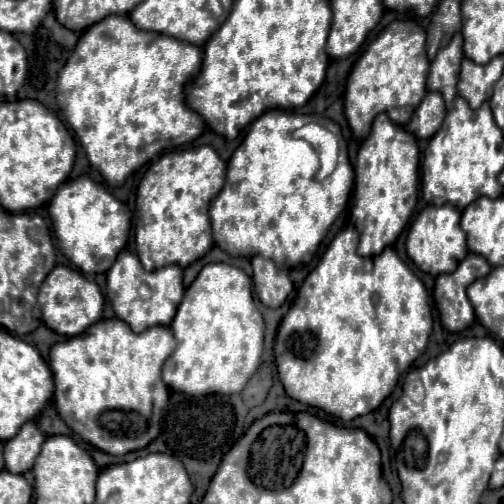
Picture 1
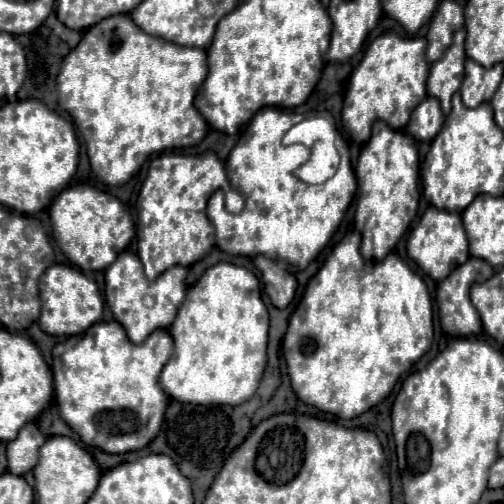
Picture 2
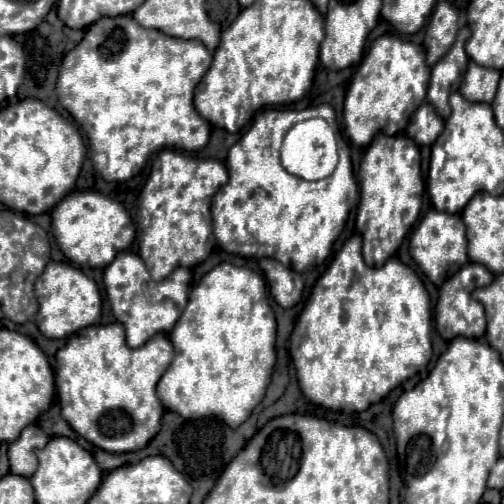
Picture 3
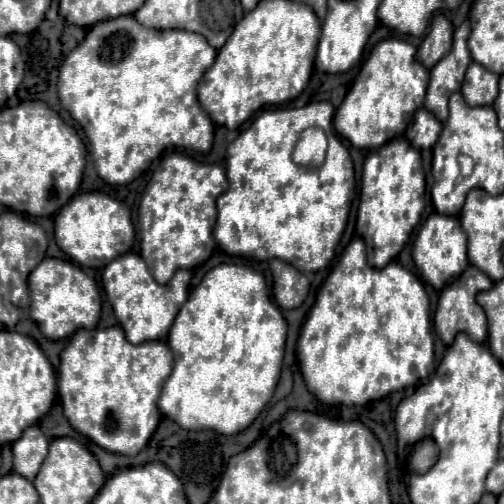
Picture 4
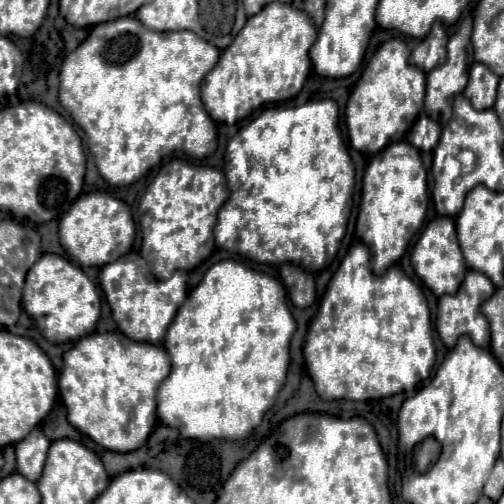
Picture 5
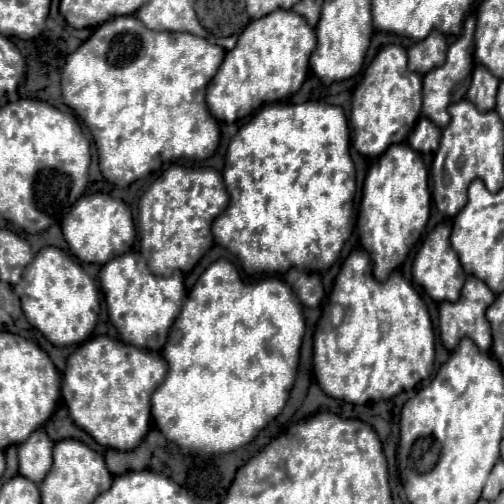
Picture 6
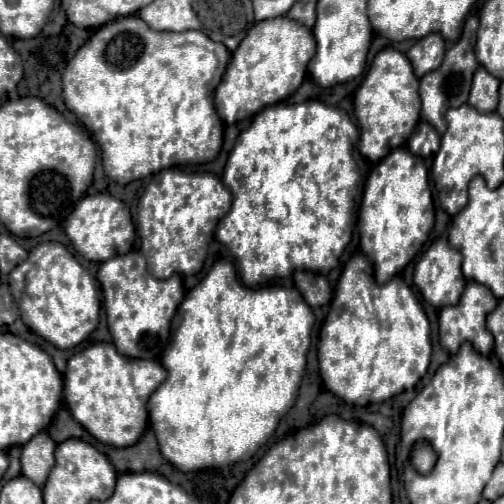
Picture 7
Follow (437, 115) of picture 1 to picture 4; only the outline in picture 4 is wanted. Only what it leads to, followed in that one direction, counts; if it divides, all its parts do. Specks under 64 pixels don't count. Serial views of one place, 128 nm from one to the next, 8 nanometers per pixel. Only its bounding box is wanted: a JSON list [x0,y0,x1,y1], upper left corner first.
[406,108,442,148]

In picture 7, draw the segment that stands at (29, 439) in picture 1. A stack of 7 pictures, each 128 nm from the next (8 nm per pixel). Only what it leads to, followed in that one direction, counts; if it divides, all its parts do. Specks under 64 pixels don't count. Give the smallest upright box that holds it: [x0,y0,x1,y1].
[22,432,56,488]

